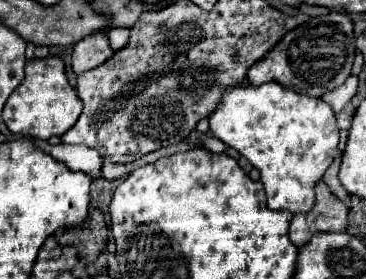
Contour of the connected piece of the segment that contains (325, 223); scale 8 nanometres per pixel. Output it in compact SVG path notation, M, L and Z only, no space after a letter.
M325 182L315 186L317 202L309 214L295 214L289 238L297 248L303 248L317 232L345 232L347 230L347 214L349 206L341 202Z

